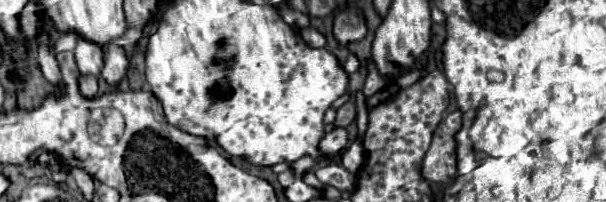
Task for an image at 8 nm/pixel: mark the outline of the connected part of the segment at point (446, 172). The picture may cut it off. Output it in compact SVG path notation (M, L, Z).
M456 110L448 114L438 130L430 150L424 156L422 176L428 182L448 182L456 178L456 132L462 128L462 112Z

